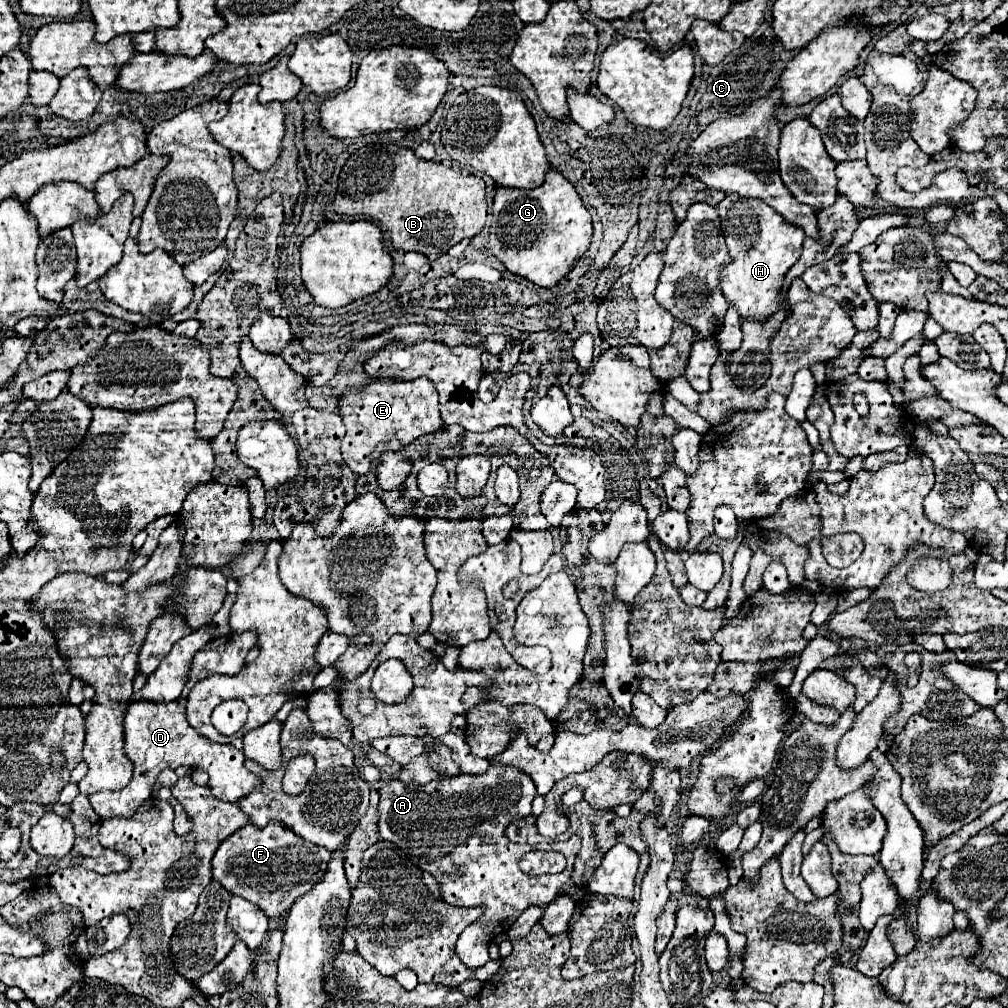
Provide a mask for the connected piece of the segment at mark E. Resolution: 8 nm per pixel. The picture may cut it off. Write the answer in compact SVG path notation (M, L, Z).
M418 377L414 381L370 379L362 391L350 391L342 397L342 407L338 413L346 425L342 457L346 465L358 475L364 475L370 469L370 453L380 441L390 441L396 437L402 441L402 445L408 445L420 435L434 433L442 427L438 391L428 377Z

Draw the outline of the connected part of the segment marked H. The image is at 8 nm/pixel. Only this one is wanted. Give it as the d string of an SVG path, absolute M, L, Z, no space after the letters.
M726 195L716 209L732 257L730 267L722 271L720 289L726 301L738 309L738 315L742 319L766 321L770 315L782 309L780 291L784 285L784 277L788 269L800 259L802 241L806 235L800 227L784 223L782 215L778 215L760 199Z

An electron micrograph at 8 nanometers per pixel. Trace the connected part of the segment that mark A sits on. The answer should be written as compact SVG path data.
M490 765L482 775L458 775L458 779L436 779L426 785L404 785L392 779L380 789L378 827L382 839L398 845L412 865L428 871L438 881L442 901L448 905L476 907L486 903L486 913L467 926L456 941L456 955L470 969L482 967L490 959L490 941L506 933L526 907L546 907L558 895L568 895L574 901L584 895L584 889L576 887L570 879L578 853L576 835L562 841L562 853L568 859L566 871L542 877L520 871L520 857L538 847L510 843L506 827L530 815L534 795L536 787L532 779L506 765Z

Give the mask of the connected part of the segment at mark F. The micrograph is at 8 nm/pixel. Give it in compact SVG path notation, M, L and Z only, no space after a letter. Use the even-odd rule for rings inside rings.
M270 821L264 829L246 825L230 835L212 857L212 877L232 895L258 905L266 917L284 917L292 903L308 893L328 871L332 851L304 841L278 821Z

